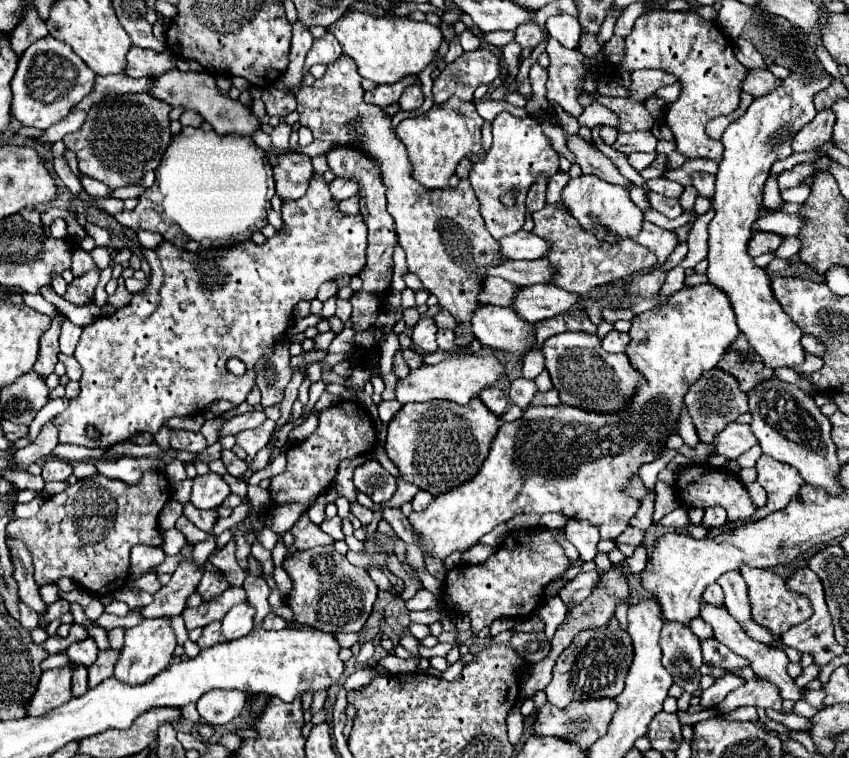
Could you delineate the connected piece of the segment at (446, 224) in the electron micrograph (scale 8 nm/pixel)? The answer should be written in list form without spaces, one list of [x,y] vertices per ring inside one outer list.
[[[345,55],[331,63],[327,73],[321,79],[315,79],[311,87],[303,85],[297,89],[295,99],[299,123],[315,137],[309,147],[301,147],[301,153],[315,157],[337,145],[355,145],[381,161],[383,183],[387,187],[387,209],[395,219],[395,231],[399,245],[407,253],[409,271],[415,273],[423,287],[439,299],[439,307],[455,317],[455,345],[463,349],[475,339],[471,331],[471,311],[483,303],[479,301],[479,283],[487,279],[487,267],[491,263],[503,263],[505,257],[499,255],[499,243],[483,223],[473,187],[467,181],[459,181],[455,189],[423,189],[421,183],[411,177],[405,145],[391,129],[391,119],[381,107],[367,105],[363,93],[355,61]]]

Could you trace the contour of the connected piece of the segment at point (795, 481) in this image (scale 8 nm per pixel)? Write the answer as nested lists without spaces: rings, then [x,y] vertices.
[[[763,455],[755,467],[759,473],[757,481],[767,491],[769,501],[765,507],[761,507],[757,511],[757,515],[753,515],[745,521],[739,519],[739,521],[727,523],[727,525],[746,526],[747,523],[755,523],[757,519],[763,519],[767,513],[775,513],[775,511],[787,507],[789,499],[793,499],[799,493],[799,489],[805,485],[799,471],[795,471],[793,467],[787,467],[787,463],[779,463],[779,461],[771,459],[769,455]]]

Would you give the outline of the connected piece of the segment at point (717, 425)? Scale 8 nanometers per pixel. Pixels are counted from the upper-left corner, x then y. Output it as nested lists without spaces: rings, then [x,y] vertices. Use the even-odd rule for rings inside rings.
[[[711,369],[703,373],[703,377],[693,383],[685,395],[685,405],[697,429],[697,435],[703,443],[711,443],[729,423],[733,423],[741,413],[747,413],[747,395],[739,389],[739,383],[733,375],[727,375],[721,369]]]

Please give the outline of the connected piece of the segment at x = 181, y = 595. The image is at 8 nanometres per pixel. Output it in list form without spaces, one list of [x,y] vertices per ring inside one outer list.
[[[185,545],[181,549],[181,555],[187,557],[187,561],[183,561],[177,571],[171,575],[171,581],[167,585],[163,585],[155,595],[153,595],[153,603],[141,609],[141,617],[165,617],[165,615],[181,615],[181,611],[185,609],[185,601],[187,597],[195,591],[199,579],[203,577],[203,569],[197,569],[193,563],[193,547]]]

